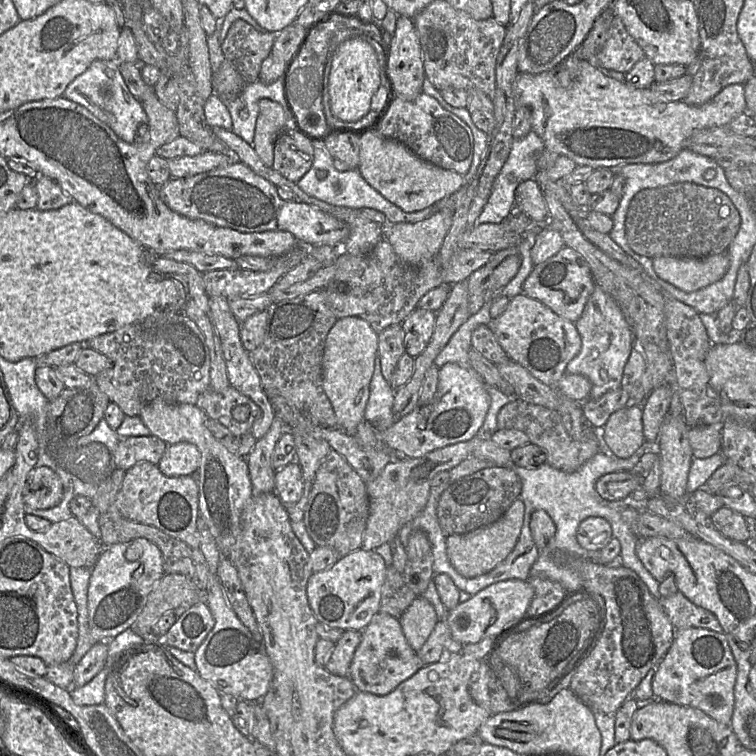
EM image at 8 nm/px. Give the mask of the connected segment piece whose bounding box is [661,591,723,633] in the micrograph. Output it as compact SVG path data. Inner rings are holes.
M679 591L661 599L661 604L675 630L693 627L723 631L714 614L696 606Z

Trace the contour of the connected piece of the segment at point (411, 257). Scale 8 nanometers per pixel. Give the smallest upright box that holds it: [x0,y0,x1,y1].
[382,211,452,266]

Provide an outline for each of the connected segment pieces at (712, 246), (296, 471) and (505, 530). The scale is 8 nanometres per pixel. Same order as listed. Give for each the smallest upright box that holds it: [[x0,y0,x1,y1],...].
[[625,182,741,258],[275,463,304,506],[447,499,525,578]]

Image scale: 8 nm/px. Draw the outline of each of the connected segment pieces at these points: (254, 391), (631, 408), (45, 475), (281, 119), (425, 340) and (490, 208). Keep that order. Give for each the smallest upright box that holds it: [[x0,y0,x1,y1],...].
[[209,296,275,440],[600,404,644,459],[24,466,63,509],[253,99,286,167],[402,308,436,358],[475,130,544,225]]

